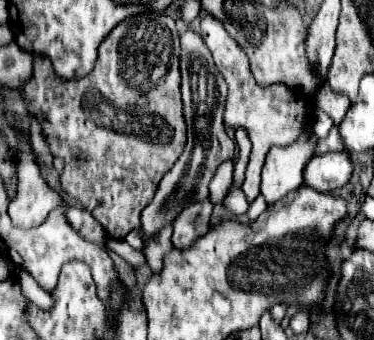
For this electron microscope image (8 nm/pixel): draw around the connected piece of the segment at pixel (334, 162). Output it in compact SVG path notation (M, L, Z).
M323 153L307 161L303 181L319 191L335 191L349 181L351 171L353 167L347 153Z

